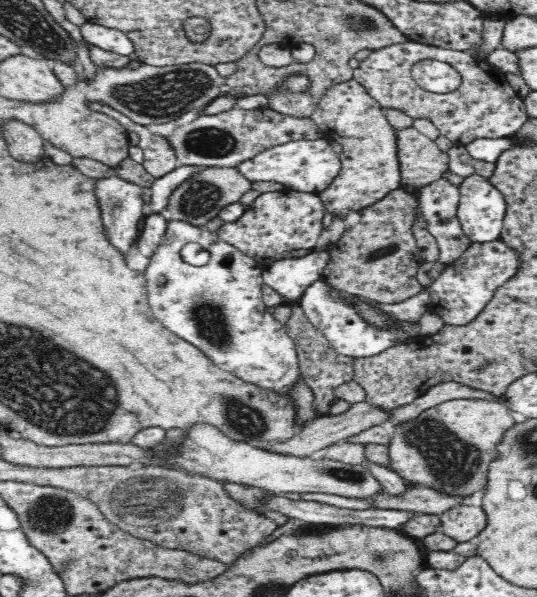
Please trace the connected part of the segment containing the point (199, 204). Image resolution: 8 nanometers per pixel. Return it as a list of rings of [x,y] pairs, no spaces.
[[[201,167],[170,193],[167,207],[163,210],[163,217],[205,228],[206,223],[216,218],[224,206],[238,202],[245,192],[252,190],[252,184],[252,181],[240,174],[238,167]]]

